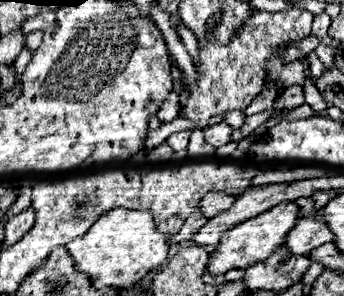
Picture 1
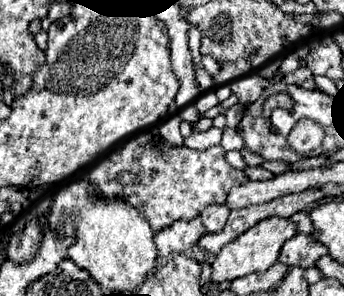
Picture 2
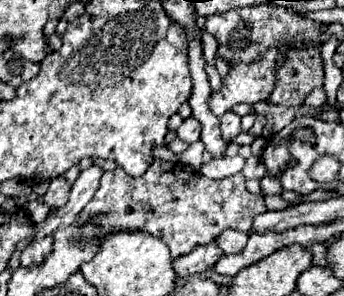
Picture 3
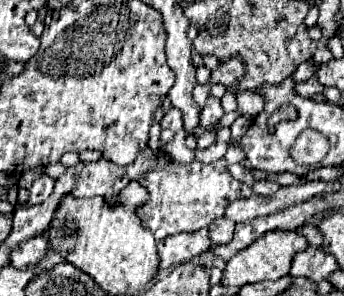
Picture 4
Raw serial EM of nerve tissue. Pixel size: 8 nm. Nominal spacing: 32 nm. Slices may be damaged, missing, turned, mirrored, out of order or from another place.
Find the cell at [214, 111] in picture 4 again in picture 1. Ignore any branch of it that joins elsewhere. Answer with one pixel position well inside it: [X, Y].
[219, 135]

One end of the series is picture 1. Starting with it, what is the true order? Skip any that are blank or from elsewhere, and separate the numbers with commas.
1, 3, 2, 4

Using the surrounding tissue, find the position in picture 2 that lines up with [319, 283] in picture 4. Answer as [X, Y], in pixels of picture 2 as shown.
[311, 269]

